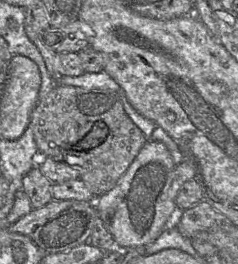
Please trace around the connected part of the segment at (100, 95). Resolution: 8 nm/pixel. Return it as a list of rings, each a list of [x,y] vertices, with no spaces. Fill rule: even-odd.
[[[55,84],[48,95],[38,101],[31,113],[29,125],[33,130],[40,157],[52,157],[56,161],[62,161],[61,158],[68,151],[80,150],[81,147],[81,152],[70,153],[70,156],[77,156],[76,169],[80,172],[80,179],[95,197],[115,186],[148,141],[124,110],[120,93],[110,89],[85,89]],[[97,121],[104,122],[109,132],[99,145],[88,148],[88,141],[91,139],[82,143],[81,141],[87,137]]]

